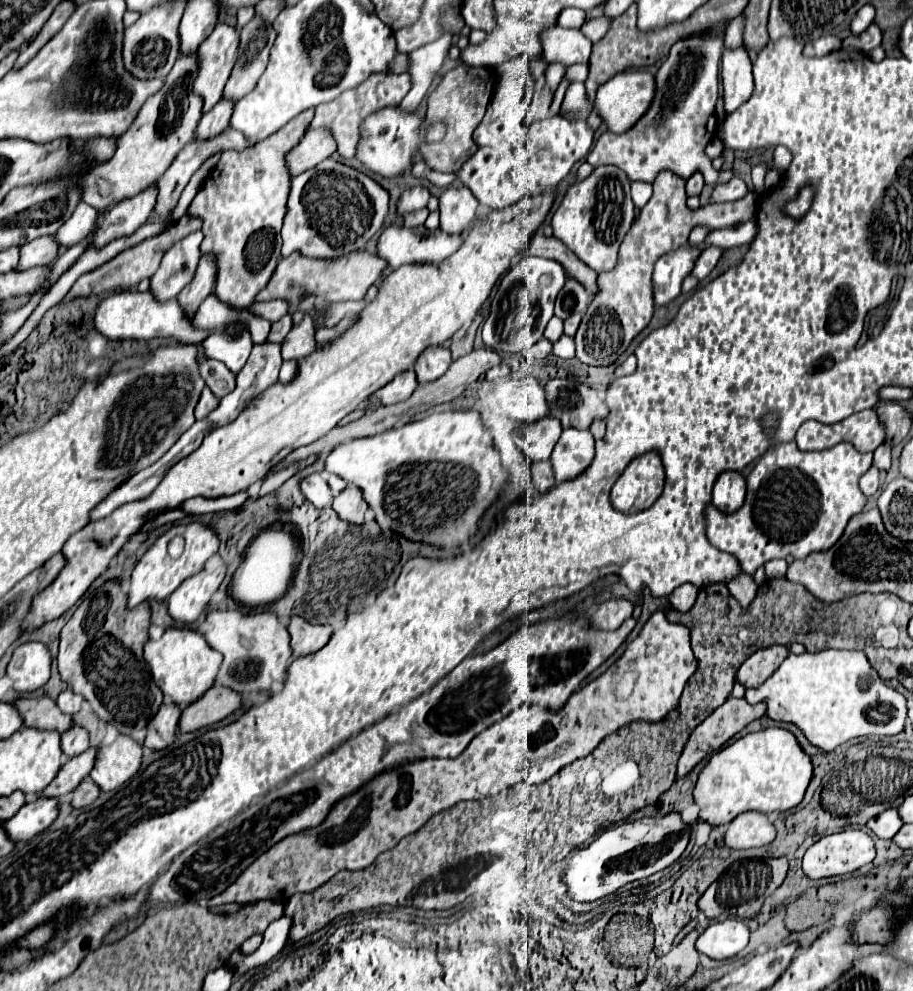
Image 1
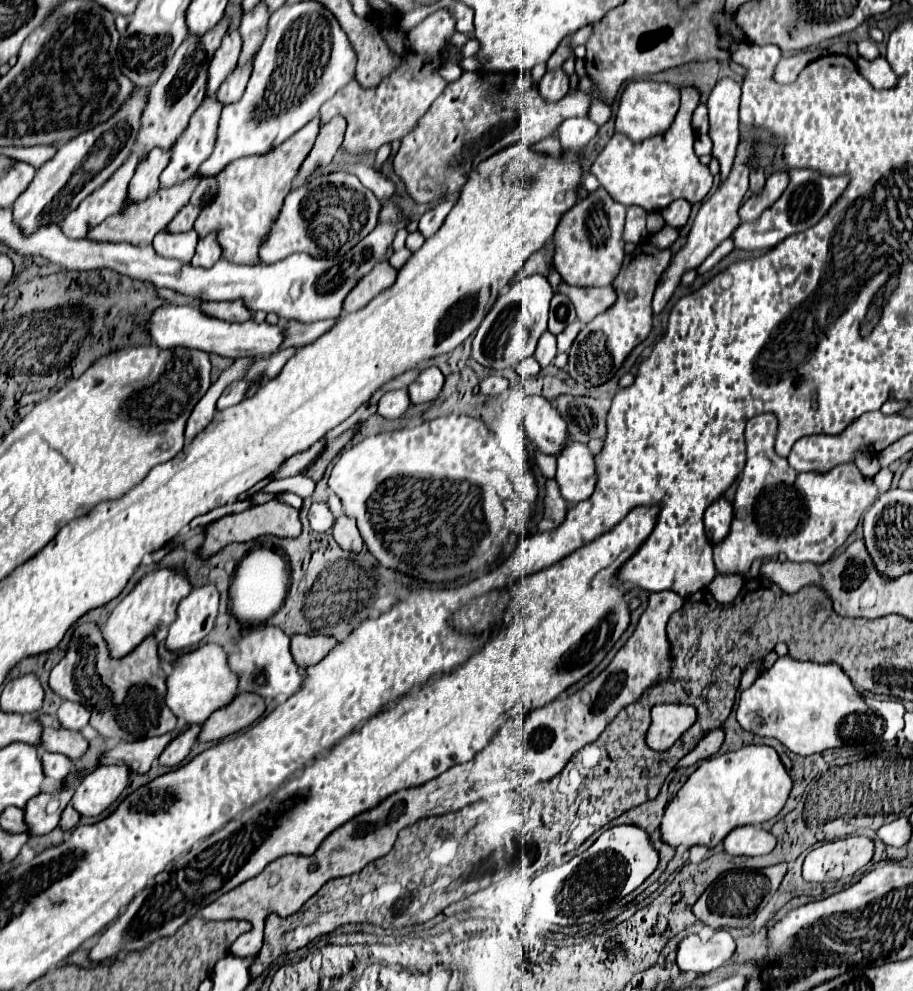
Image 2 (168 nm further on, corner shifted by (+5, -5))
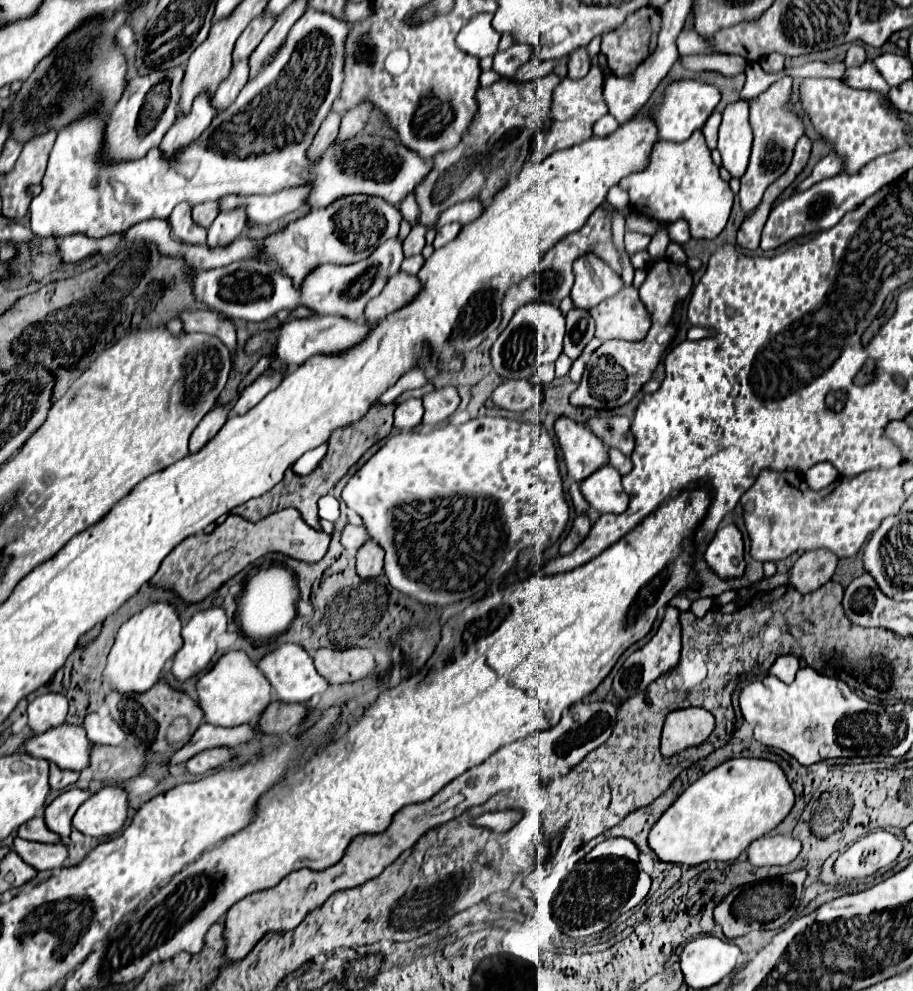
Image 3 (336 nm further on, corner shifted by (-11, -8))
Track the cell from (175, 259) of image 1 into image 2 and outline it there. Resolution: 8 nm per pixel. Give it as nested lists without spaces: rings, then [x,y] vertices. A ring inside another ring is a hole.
[[[160,230],[154,236],[154,250],[164,256],[164,258],[174,258],[180,262],[190,262],[194,248],[198,242],[198,234],[196,230],[190,232],[182,232],[182,234],[172,234],[168,230]]]

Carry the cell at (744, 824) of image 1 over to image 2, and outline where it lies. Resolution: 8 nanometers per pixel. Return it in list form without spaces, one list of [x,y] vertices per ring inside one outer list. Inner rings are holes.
[[[762,826],[736,828],[724,840],[724,848],[730,856],[764,856],[772,852],[774,846],[776,838]]]

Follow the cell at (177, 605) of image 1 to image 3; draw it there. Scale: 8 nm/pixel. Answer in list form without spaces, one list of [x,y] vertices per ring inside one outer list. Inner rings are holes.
[[[210,607],[198,611],[182,629],[184,647],[176,653],[172,673],[176,679],[184,681],[192,675],[208,669],[216,647],[218,637],[226,631],[226,611],[222,607]]]

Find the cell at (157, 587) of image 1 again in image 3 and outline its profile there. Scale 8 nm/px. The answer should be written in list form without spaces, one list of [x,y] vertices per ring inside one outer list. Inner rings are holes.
[[[154,601],[140,613],[132,615],[118,631],[116,643],[108,655],[108,665],[104,669],[104,679],[108,681],[110,689],[118,689],[120,693],[142,693],[148,691],[160,677],[162,677],[162,667],[168,657],[172,657],[178,649],[182,647],[182,619],[178,615],[178,609],[174,603],[168,601]]]

